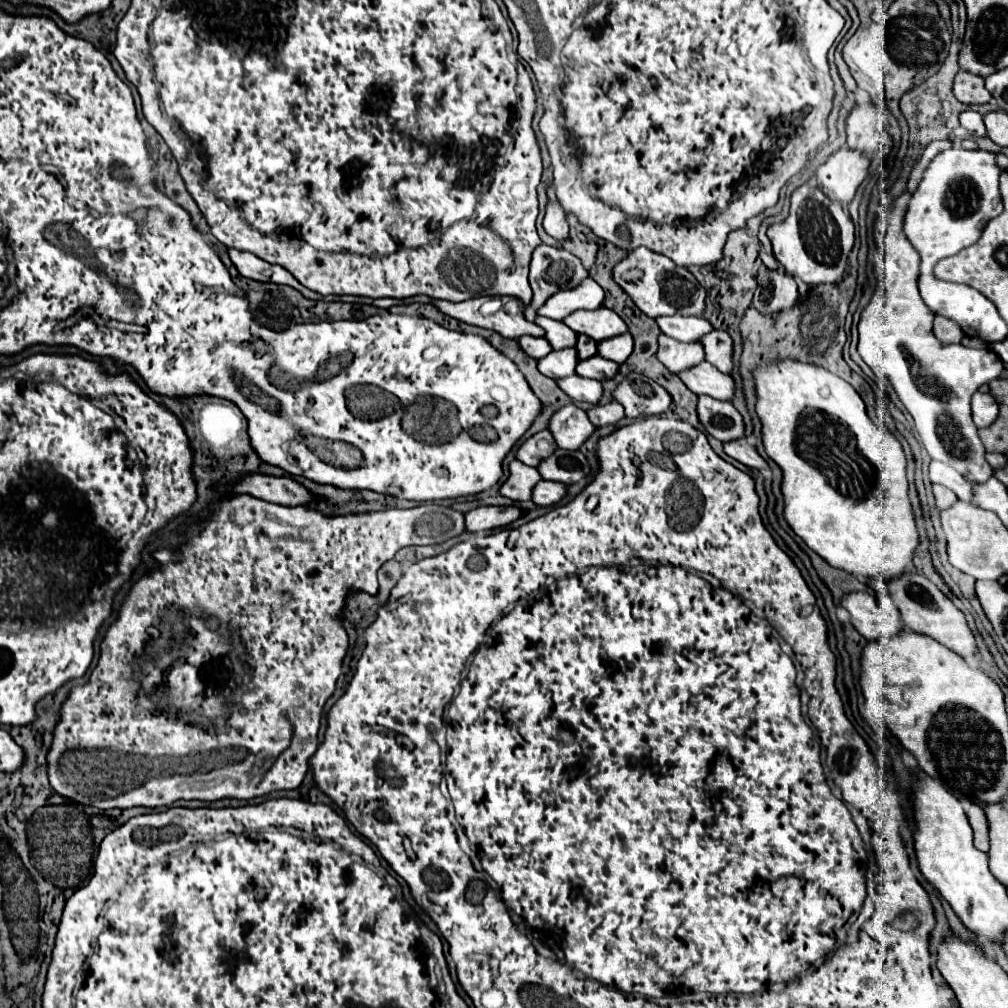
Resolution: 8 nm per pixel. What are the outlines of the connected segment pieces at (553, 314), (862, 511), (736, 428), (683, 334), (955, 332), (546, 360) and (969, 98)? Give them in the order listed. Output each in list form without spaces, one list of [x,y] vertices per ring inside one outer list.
[[[586,278],[572,290],[560,290],[558,294],[552,294],[552,298],[540,306],[538,314],[552,320],[564,320],[574,310],[596,310],[602,306],[602,302],[604,290],[592,278]]]
[[[776,360],[776,362],[756,366],[752,370],[752,376],[754,376],[754,388],[756,388],[756,414],[762,422],[762,444],[766,446],[764,448],[766,454],[782,468],[780,490],[784,494],[784,518],[786,518],[788,526],[794,530],[794,534],[798,534],[806,542],[806,546],[812,548],[816,554],[820,554],[828,564],[842,568],[858,578],[884,576],[890,580],[890,578],[904,574],[906,570],[914,570],[912,556],[914,556],[914,548],[918,546],[918,530],[916,530],[914,514],[912,514],[910,500],[908,500],[906,458],[904,458],[900,442],[896,440],[896,436],[889,431],[885,423],[881,419],[871,418],[866,413],[865,399],[873,399],[875,402],[872,389],[868,388],[868,392],[860,394],[840,376],[836,376],[820,366],[812,366],[808,362],[796,362],[796,360]]]
[[[698,396],[698,420],[706,428],[706,434],[728,442],[744,436],[744,422],[732,402],[714,400],[710,396]]]
[[[674,314],[674,316],[660,316],[656,318],[656,322],[664,334],[680,342],[698,342],[700,336],[712,330],[712,324],[702,316]]]
[[[936,316],[934,318],[934,336],[944,344],[958,344],[964,334],[954,320],[944,318],[944,316]]]
[[[564,348],[564,350],[552,350],[548,356],[538,360],[538,370],[552,378],[564,378],[564,376],[572,376],[574,368],[578,364],[578,354],[576,348]]]
[[[960,70],[954,78],[954,96],[962,104],[986,104],[992,94],[984,88],[984,78],[978,74],[968,74],[966,70]]]

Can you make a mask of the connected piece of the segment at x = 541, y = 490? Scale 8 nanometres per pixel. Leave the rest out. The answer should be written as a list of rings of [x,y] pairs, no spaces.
[[[538,482],[532,490],[532,502],[536,506],[552,506],[566,494],[566,484],[560,482]]]

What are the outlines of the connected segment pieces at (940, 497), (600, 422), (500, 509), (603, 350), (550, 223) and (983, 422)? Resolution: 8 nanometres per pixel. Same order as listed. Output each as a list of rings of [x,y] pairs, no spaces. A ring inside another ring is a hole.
[[[934,484],[934,486],[932,486],[932,490],[934,490],[934,496],[936,496],[936,506],[938,506],[938,510],[944,510],[944,508],[952,506],[952,504],[958,500],[956,496],[952,496],[952,494],[950,494],[950,490],[948,490],[946,486]]]
[[[608,402],[608,404],[596,404],[590,410],[586,410],[590,422],[594,426],[606,426],[606,424],[616,424],[624,418],[624,408],[618,402]]]
[[[480,506],[464,514],[464,524],[468,532],[484,532],[504,528],[520,516],[522,512],[514,506]]]
[[[628,332],[620,334],[616,338],[608,338],[604,342],[598,342],[598,354],[606,360],[616,362],[616,364],[626,362],[626,358],[632,354],[632,348],[634,348],[634,340]]]
[[[558,200],[548,202],[546,216],[544,216],[544,230],[552,238],[556,238],[556,240],[568,238],[568,222],[566,222],[566,216],[568,216],[568,212],[564,210],[564,206]]]
[[[977,391],[971,399],[972,420],[978,428],[990,426],[998,418],[998,404],[994,396]]]

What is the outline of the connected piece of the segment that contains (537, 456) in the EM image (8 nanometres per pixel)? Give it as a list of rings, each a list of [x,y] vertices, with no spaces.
[[[542,430],[530,436],[516,452],[516,458],[528,466],[538,466],[544,458],[548,458],[556,450],[556,442],[548,430]]]

